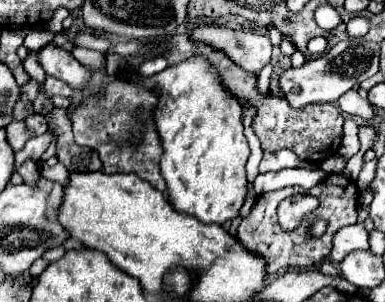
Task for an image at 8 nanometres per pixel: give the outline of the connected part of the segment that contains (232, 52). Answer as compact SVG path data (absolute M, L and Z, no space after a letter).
M198 27L190 33L192 41L206 41L212 43L216 51L226 53L228 59L232 59L238 67L242 67L246 73L258 75L264 65L270 63L270 51L272 43L268 37L246 33L246 31L234 31L226 27Z

